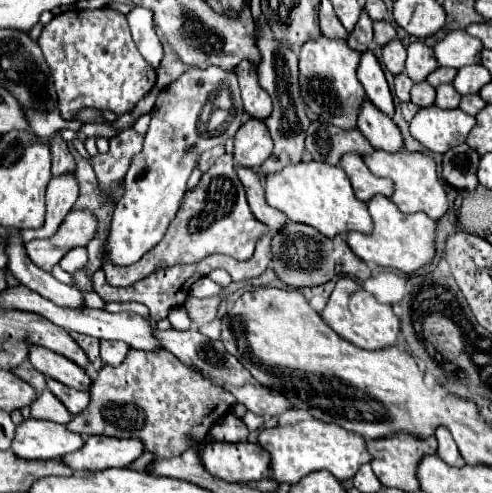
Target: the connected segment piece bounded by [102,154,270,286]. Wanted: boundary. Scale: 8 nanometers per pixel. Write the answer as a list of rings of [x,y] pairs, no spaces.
[[[230,154],[220,156],[214,166],[202,174],[196,188],[188,190],[182,198],[176,218],[172,220],[170,228],[166,230],[164,238],[140,258],[140,262],[132,266],[116,266],[104,260],[104,274],[108,284],[112,286],[130,286],[140,278],[148,276],[158,266],[170,264],[194,264],[200,262],[208,254],[226,254],[236,260],[250,260],[258,240],[268,234],[268,226],[258,222],[248,208],[244,188],[234,172],[234,162]]]

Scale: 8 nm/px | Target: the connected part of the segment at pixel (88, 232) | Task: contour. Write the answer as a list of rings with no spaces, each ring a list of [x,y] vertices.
[[[70,212],[58,232],[46,240],[30,240],[26,244],[28,258],[42,270],[50,272],[60,258],[74,246],[86,246],[96,232],[96,218],[90,212]]]

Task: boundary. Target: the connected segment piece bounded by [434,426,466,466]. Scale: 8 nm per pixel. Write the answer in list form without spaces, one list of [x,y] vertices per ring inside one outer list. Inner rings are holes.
[[[438,426],[436,432],[434,432],[434,436],[436,436],[436,440],[438,440],[438,450],[436,450],[436,454],[438,454],[446,464],[452,464],[452,466],[464,466],[464,464],[466,464],[464,458],[460,456],[460,452],[458,452],[458,446],[456,446],[456,442],[454,442],[454,438],[452,438],[452,434],[450,434],[448,428]]]

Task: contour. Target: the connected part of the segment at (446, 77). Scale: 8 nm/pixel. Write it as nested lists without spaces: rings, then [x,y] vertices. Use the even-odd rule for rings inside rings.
[[[436,68],[436,70],[434,70],[426,80],[430,82],[430,86],[438,88],[440,84],[452,84],[456,72],[458,72],[456,68]]]

